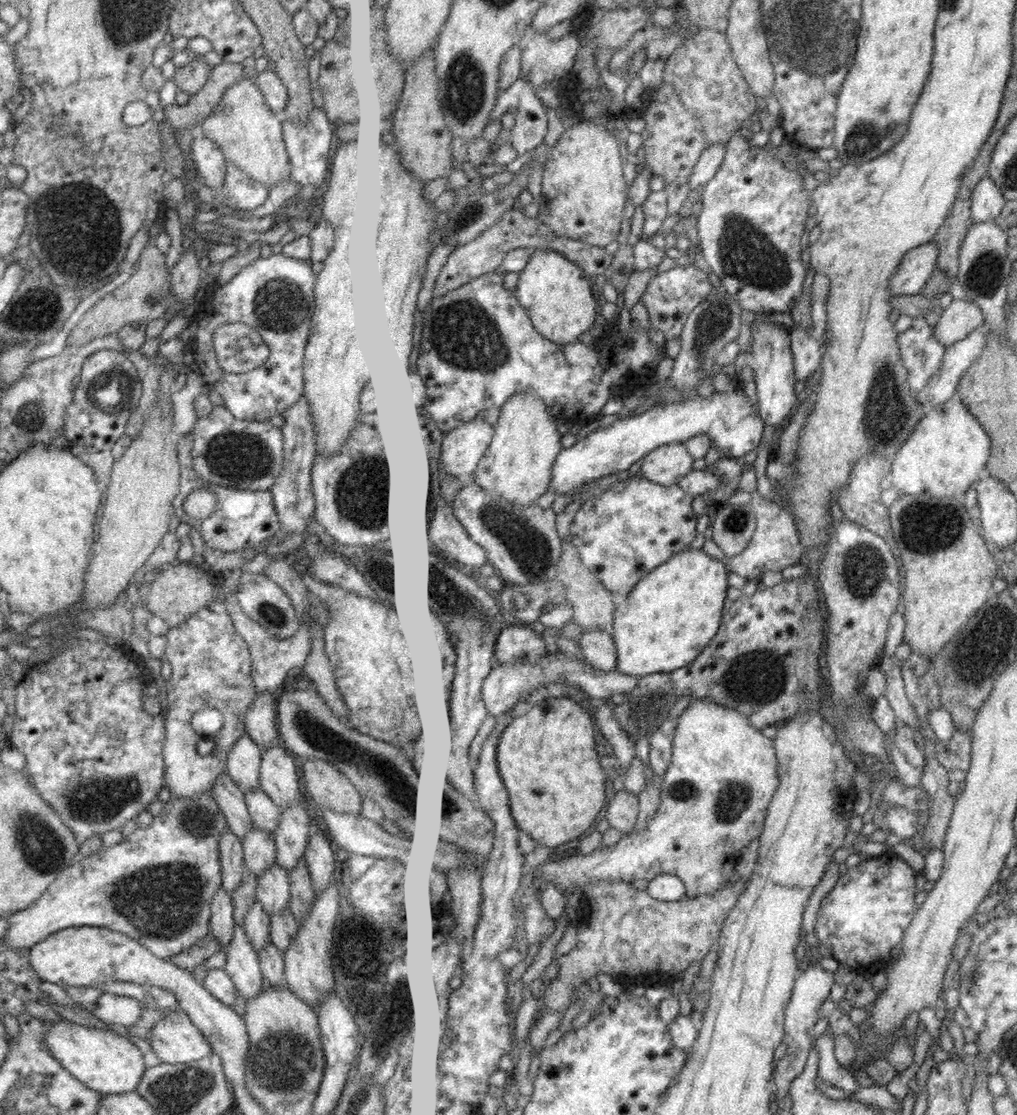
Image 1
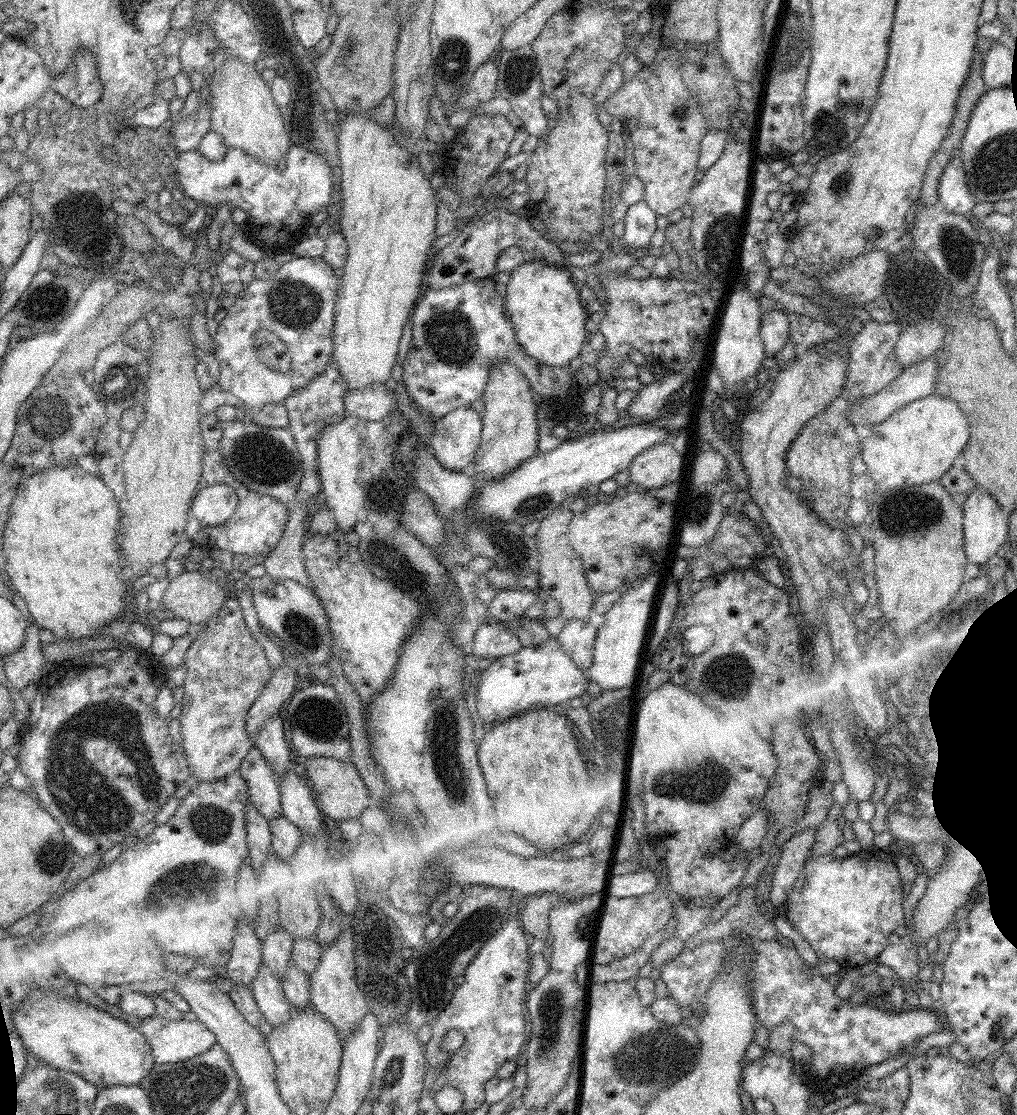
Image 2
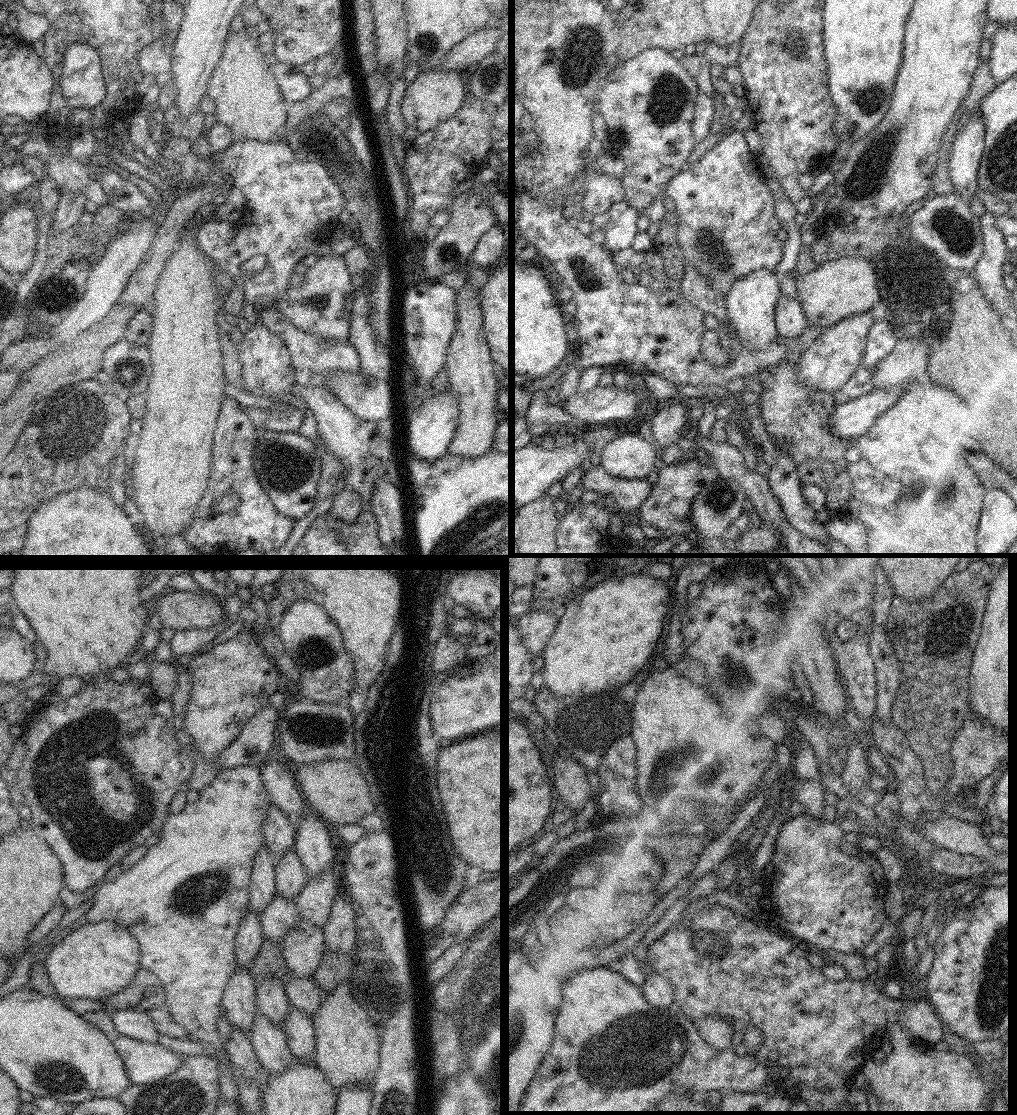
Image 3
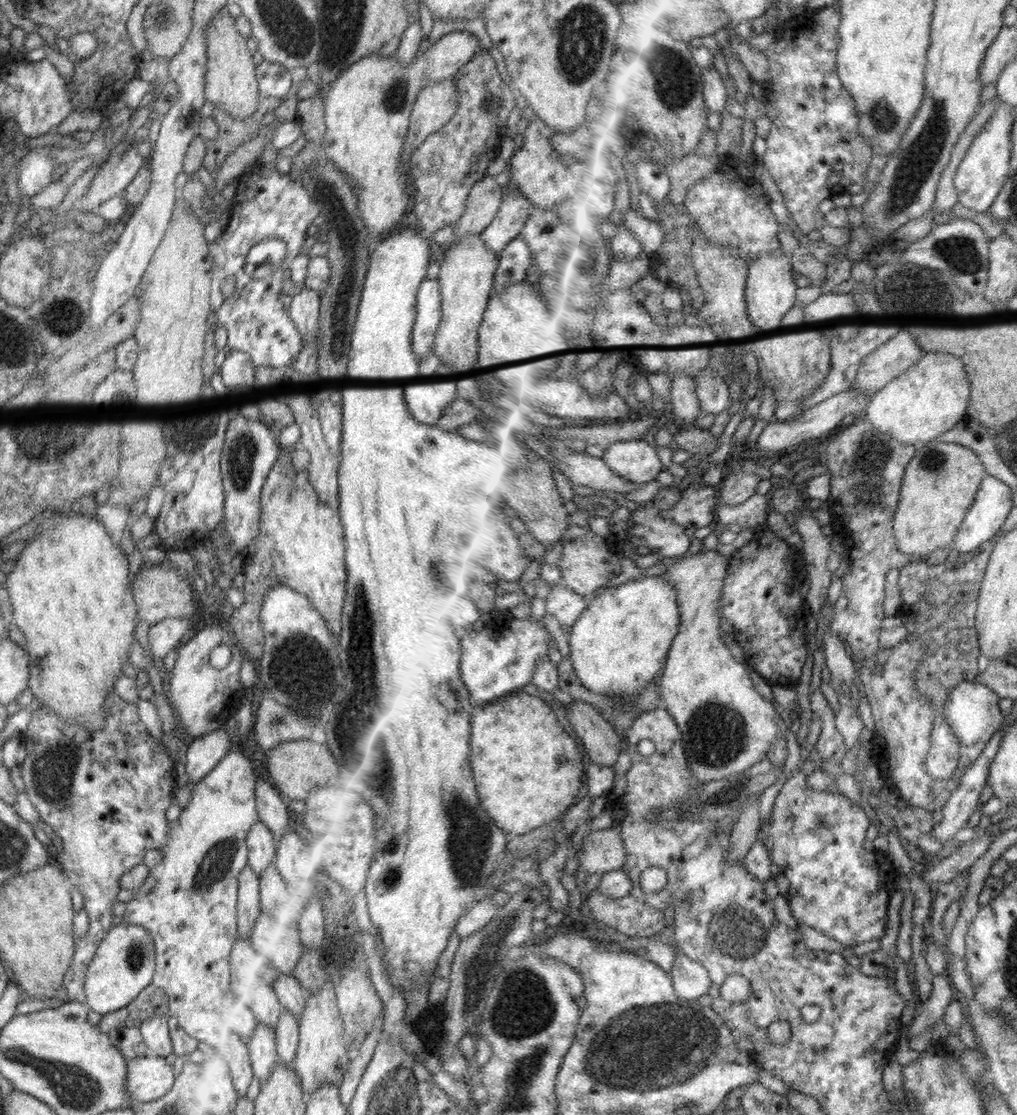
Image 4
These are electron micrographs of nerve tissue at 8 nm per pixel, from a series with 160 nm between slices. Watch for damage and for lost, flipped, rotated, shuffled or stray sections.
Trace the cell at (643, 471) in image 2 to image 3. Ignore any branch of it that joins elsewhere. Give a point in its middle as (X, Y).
(628, 458)

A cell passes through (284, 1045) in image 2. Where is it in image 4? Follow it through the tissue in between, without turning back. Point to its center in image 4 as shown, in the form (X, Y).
(278, 1106)

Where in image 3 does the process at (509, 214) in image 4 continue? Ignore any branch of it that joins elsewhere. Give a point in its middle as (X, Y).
(487, 254)

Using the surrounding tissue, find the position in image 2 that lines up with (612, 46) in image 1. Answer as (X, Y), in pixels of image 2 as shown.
(602, 50)

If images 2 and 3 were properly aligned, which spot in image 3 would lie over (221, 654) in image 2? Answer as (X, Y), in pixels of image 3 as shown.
(221, 668)

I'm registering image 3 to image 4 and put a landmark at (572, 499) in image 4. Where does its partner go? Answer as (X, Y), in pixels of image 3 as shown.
(565, 505)

